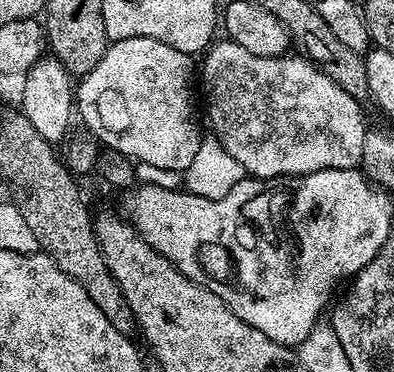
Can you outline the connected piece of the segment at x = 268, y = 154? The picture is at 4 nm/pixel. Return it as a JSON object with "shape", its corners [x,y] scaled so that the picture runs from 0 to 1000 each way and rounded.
{"shape":[[[581,110],[551,116],[546,113],[520,140],[523,161],[513,169],[513,255],[523,263],[523,309],[533,317],[536,347],[543,349],[536,352],[541,371],[556,374],[569,390],[569,401],[579,401],[579,411],[589,411],[589,422],[599,422],[599,433],[609,433],[614,457],[627,473],[650,481],[706,481],[716,470],[779,470],[822,454],[906,452],[916,441],[919,392],[934,349],[929,309],[919,301],[921,280],[883,250],[873,250],[873,239],[863,239],[863,228],[853,228],[853,218],[843,218],[843,207],[822,199],[817,183],[805,180],[764,145],[756,151],[728,142],[701,153],[655,153],[629,142],[629,132],[619,132],[619,121],[599,121]]]}

